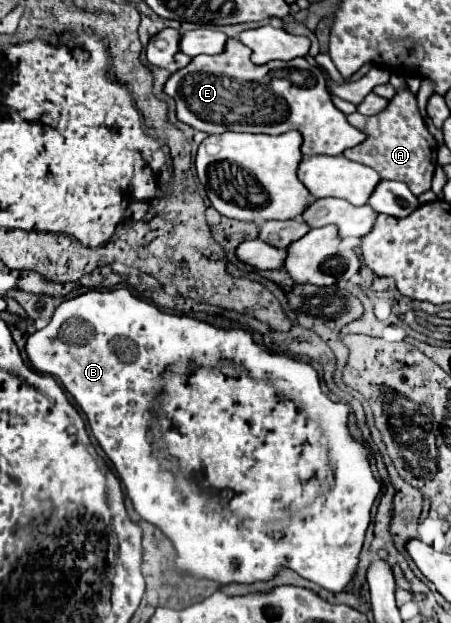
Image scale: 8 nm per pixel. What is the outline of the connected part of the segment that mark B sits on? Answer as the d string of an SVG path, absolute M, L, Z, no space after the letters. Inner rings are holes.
M119 288L119 290L107 290L107 292L101 292L101 290L89 290L89 292L85 292L85 294L81 294L81 296L75 296L75 298L71 298L71 300L65 300L65 302L61 302L61 304L59 304L59 306L57 306L57 308L55 308L55 314L53 314L53 318L51 318L51 322L49 322L49 324L47 324L47 326L45 326L45 328L43 328L43 330L37 330L37 332L33 332L33 334L31 334L31 336L29 336L29 340L27 340L27 354L29 354L29 360L31 360L31 366L33 366L33 368L35 368L35 370L39 370L39 372L43 372L43 374L51 374L51 376L55 376L55 378L57 378L57 380L59 380L59 382L61 382L61 384L63 384L63 386L65 386L65 390L67 390L67 392L69 392L69 394L71 394L71 396L73 396L73 398L75 398L75 402L77 402L77 404L79 404L79 408L81 408L81 410L83 410L83 412L85 412L85 416L87 416L87 420L89 420L89 426L91 426L91 432L93 432L93 436L95 436L95 438L97 438L97 442L99 442L99 446L101 446L101 448L103 448L103 452L105 452L105 454L107 454L107 456L109 456L109 458L111 458L111 462L113 462L113 466L115 466L115 470L117 470L117 474L119 474L119 478L121 478L121 483L123 483L123 484L122 484L122 485L123 485L123 487L124 487L124 489L125 489L125 493L126 493L126 496L127 496L127 497L128 497L128 498L129 498L129 499L131 499L131 502L132 502L132 504L133 504L133 508L134 508L134 511L135 511L135 512L136 512L136 514L139 514L139 518L141 518L141 520L143 520L143 519L142 519L142 518L145 518L145 520L147 520L147 521L145 521L145 520L143 520L143 522L145 522L145 524L155 524L155 526L157 526L157 528L161 528L161 530L163 530L163 534L165 534L165 536L167 536L167 538L169 538L169 540L171 540L171 542L173 542L173 546L175 546L175 568L177 568L177 572L179 572L179 574L187 574L187 576L193 576L193 578L197 578L197 580L203 580L203 578L205 578L205 580L215 580L215 582L219 582L219 584L223 584L223 586L225 586L225 584L255 584L255 582L269 582L269 580L273 580L273 578L275 578L275 574L277 574L277 572L279 572L279 568L285 568L285 566L291 566L291 564L289 564L289 560L293 560L293 556L297 556L297 562L295 562L295 570L297 570L297 572L299 572L299 574L301 574L301 576L303 576L303 578L307 578L307 580L311 580L311 582L315 582L315 584L319 584L319 586L323 586L323 588L327 588L327 590L331 590L331 592L343 592L343 590L345 590L345 586L347 586L347 584L349 584L349 582L351 582L351 580L353 580L353 576L355 576L355 570L357 570L357 564L359 564L359 552L361 552L361 548L363 548L363 538L365 538L365 532L367 532L367 526L369 526L369 522L371 522L371 506L373 506L373 502L375 502L375 498L377 498L377 494L379 494L379 492L381 492L381 484L379 484L379 480L377 480L377 478L375 478L375 476L373 476L373 472L371 472L371 468L370 468L370 465L369 465L369 456L370 456L370 455L371 455L371 453L370 453L370 452L369 452L369 450L368 450L368 448L367 448L367 445L365 445L365 443L364 443L364 442L363 442L363 441L362 441L362 442L361 442L361 440L357 440L357 438L355 438L355 436L353 436L353 434L351 434L351 432L349 432L349 428L347 428L347 418L349 418L349 412L351 412L351 408L349 408L349 404L345 404L345 402L341 402L341 400L339 400L339 402L333 402L333 400L331 400L331 398L329 398L329 396L325 396L325 394L323 394L323 392L321 392L321 386L319 386L319 372L317 372L317 370L315 370L315 368L313 368L313 366L311 366L311 364L309 364L309 362L301 362L301 360L295 360L295 358L291 358L291 356L285 356L285 354L271 354L271 352L267 352L267 350L265 350L265 348L263 348L263 346L259 346L259 344L255 344L255 340L253 340L253 336L251 336L251 332L247 332L247 330L241 330L241 328L219 328L219 326L213 326L213 324L209 324L209 322L205 322L205 320L197 320L197 318L191 318L191 316L185 316L185 314L183 314L183 316L175 316L175 314L167 314L167 312L161 312L161 310L159 310L159 308L157 308L157 306L153 306L153 304L149 304L149 302L145 302L145 300L139 300L139 298L137 298L137 296L133 296L133 294L131 294L131 292L129 292L129 288ZM225 362L229 362L229 364L231 364L231 366L229 366L229 368L231 368L231 372L229 372L229 370L227 370L227 372L225 372L225 370L223 370L223 368L221 368L221 366L223 366L223 364L225 364ZM229 494L232 494L232 504L234 504L234 506L235 506L235 504L236 504L236 505L237 505L237 506L240 506L240 509L237 509L237 513L236 513L236 514L235 514L235 513L233 513L233 512L231 512L231 510L230 510L230 509L229 509L229 508L230 508L230 507L231 507L231 505L232 505L232 504L231 504L231 503L230 503L230 502L231 502L231 500L230 500L230 498L229 498ZM295 520L301 520L301 524L299 524L299 528L289 528L289 530L287 530L287 532L285 532L285 531L286 531L286 529L287 529L287 527L288 527L288 523L291 523L291 524L293 524L293 522L294 522L294 521L295 521ZM256 529L259 529L259 531L260 531L260 530L262 530L262 531L263 531L263 532L266 532L266 533L268 533L268 534L275 534L275 533L281 533L281 534L283 534L283 533L284 533L284 532L285 532L285 534L283 534L283 536L281 536L281 534L279 534L279 538L267 538L267 534L254 534L254 530L256 530ZM329 572L337 572L337 582L323 582L323 576L327 576L327 574L329 574Z

